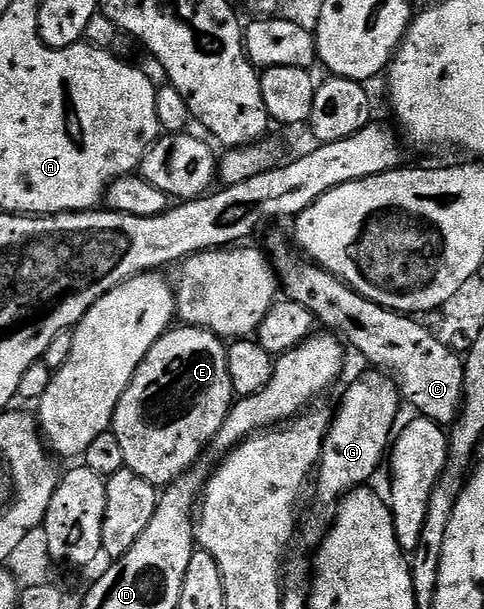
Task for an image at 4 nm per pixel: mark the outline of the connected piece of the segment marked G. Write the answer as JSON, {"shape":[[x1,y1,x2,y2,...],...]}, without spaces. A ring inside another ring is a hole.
{"shape":[[370,372,363,378,358,378,346,390,346,395,342,398,342,403,338,406,338,411,333,411,330,419,330,431,326,434,324,448,322,449,322,461,318,463,316,471,316,482,318,478,318,487,314,490,314,503,310,506,310,515,301,523,300,529,296,534,296,546,302,550,317,551,326,535,330,533,330,527,334,524,334,517,338,514,338,506,343,498,352,490,365,487,366,482,378,470,378,465,383,465,388,451,392,445,392,435,395,433,396,425,394,421,398,418,398,402,400,395,398,386,394,379,385,372]]}

